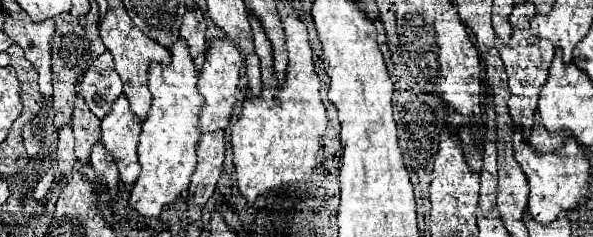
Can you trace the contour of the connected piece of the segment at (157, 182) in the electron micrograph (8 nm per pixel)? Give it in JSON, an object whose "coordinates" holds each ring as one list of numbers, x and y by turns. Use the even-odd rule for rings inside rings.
{"coordinates":[[182,39,176,41,176,45,170,47,172,63,170,65,150,65,148,69,148,87,152,93,152,109,148,113,146,123,140,131,140,143,138,143,138,159,140,159,140,175,130,191,130,207,142,215,142,217,160,217,166,205,174,203,190,185,192,173,196,169,196,143,198,143,198,109,202,107,202,95,196,89,198,73,194,71,192,57,188,53,188,47]]}

